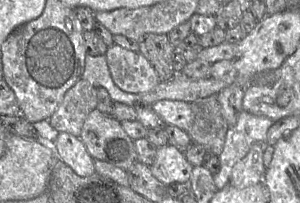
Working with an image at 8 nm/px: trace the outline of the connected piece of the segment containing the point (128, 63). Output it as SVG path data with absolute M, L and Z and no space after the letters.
M113 44L105 56L114 83L125 92L146 93L160 83L157 72L140 52Z

